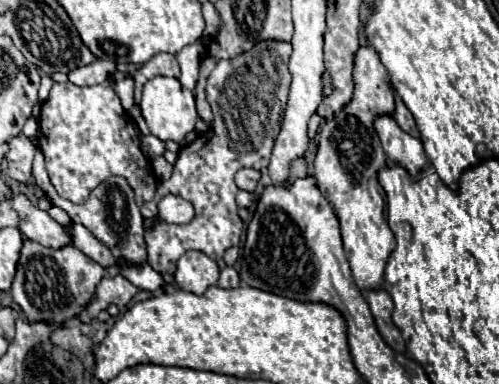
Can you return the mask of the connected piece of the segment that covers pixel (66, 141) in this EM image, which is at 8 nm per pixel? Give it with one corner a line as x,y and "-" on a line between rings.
112,77
92,87
78,87
70,81
54,83
50,97
42,103
38,145
44,155
44,167
58,195
72,203
84,203
92,189
98,187
100,175
126,177
138,203
154,197
156,183
148,183
150,173
148,161
140,151
140,131
128,121
112,83

